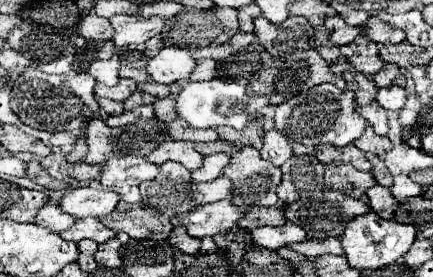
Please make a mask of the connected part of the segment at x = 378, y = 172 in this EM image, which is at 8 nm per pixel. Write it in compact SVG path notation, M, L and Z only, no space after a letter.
M366 153L366 157L368 157L370 163L374 165L374 169L372 169L374 179L376 179L380 185L390 187L390 185L392 185L392 175L388 175L388 169L384 167L384 161L382 161L378 155L372 155L372 153Z

